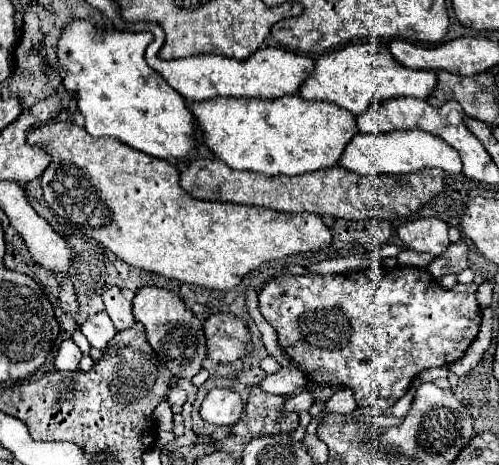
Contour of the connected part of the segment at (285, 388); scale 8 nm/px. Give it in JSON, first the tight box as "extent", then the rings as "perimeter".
{"extent":[262,367,306,395],"perimeter":[[[280,367],[274,375],[262,379],[262,389],[274,395],[290,395],[306,389],[306,375],[296,367]]]}

